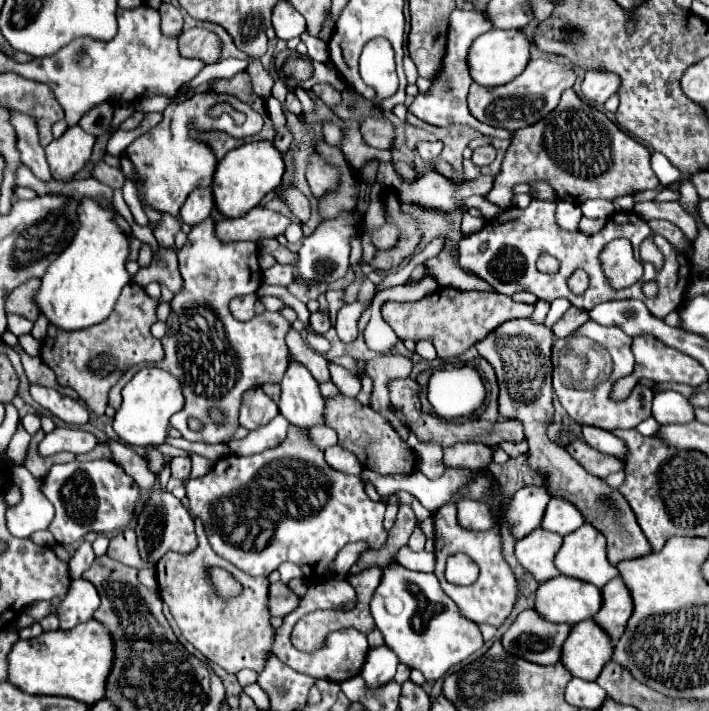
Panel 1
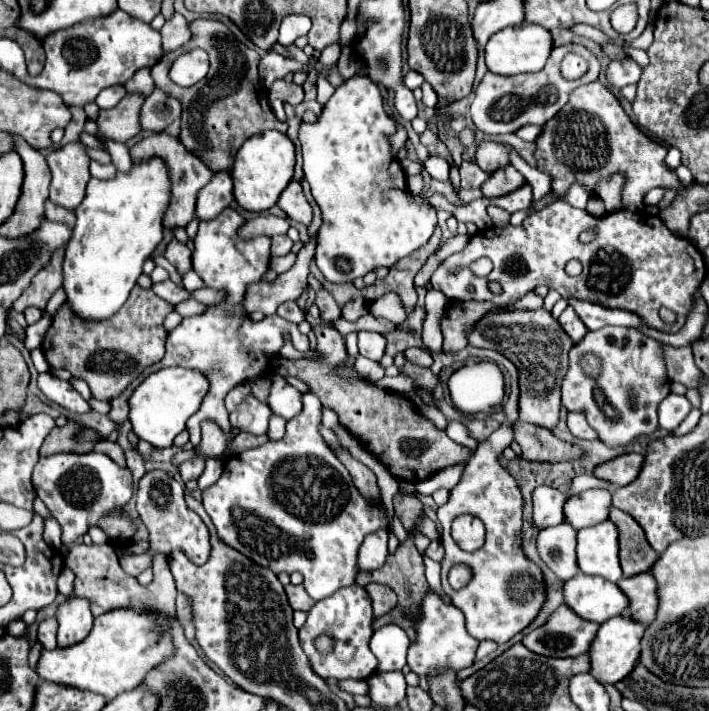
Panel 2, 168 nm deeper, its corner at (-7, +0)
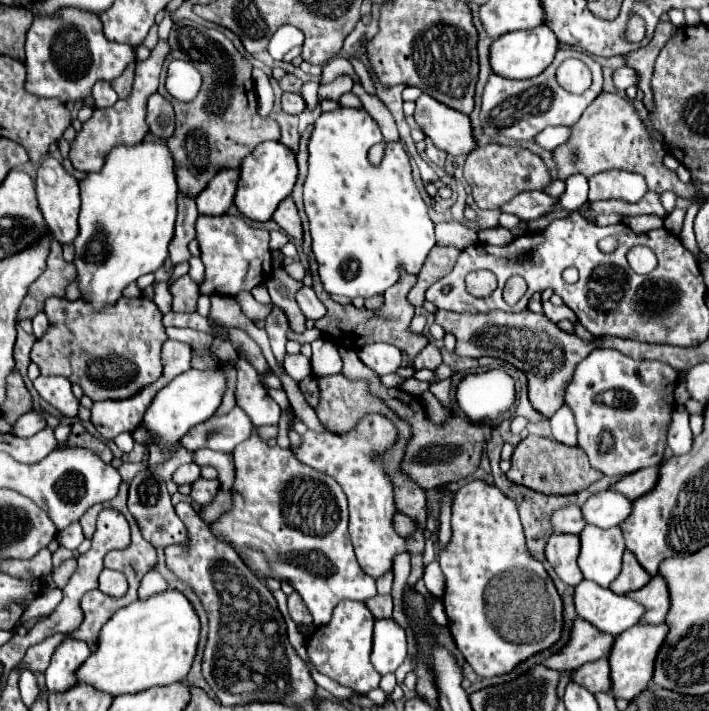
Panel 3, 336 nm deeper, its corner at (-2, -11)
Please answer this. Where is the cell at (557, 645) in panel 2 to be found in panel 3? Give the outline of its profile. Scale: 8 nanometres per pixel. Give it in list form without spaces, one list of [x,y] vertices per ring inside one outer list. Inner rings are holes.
[[[576,618],[568,642],[564,644],[564,648],[560,648],[560,652],[546,658],[544,666],[552,670],[576,670],[588,662],[596,662],[608,656],[612,642],[614,636],[604,634],[586,620]]]

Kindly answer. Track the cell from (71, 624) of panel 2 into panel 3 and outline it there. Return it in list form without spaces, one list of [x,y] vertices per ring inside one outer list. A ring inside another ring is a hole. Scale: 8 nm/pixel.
[[[66,636],[62,640],[62,644],[58,644],[58,648],[54,650],[52,662],[50,662],[48,670],[44,672],[48,690],[60,692],[60,690],[74,686],[76,684],[74,672],[88,656],[90,656],[90,648],[84,640],[74,640],[70,636]]]

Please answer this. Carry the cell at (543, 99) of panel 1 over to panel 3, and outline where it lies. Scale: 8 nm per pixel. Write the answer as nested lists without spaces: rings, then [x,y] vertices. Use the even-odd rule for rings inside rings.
[[[560,48],[556,52],[554,62],[536,78],[528,80],[506,80],[496,74],[492,74],[486,82],[484,94],[482,94],[482,110],[480,110],[480,120],[482,120],[482,130],[488,136],[508,136],[512,140],[532,140],[538,132],[542,132],[548,126],[570,126],[582,116],[586,106],[602,92],[602,68],[596,60],[592,60],[586,52],[574,50],[574,48]],[[566,58],[580,58],[592,72],[592,86],[582,92],[582,94],[570,94],[562,90],[554,78],[556,68],[560,62]]]

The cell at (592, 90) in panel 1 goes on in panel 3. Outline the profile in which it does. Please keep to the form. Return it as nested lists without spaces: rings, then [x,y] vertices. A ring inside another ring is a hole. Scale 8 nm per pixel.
[[[622,66],[622,68],[618,68],[618,70],[612,74],[612,80],[614,80],[616,90],[626,90],[628,86],[636,84],[636,72],[634,72],[634,68]]]

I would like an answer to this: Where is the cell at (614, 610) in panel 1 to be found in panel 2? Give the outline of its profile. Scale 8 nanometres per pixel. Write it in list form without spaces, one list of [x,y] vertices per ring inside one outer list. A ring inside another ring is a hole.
[[[639,573],[635,577],[621,579],[619,589],[629,593],[631,597],[631,609],[627,609],[625,615],[629,615],[633,621],[639,621],[643,625],[649,625],[657,615],[657,581],[651,573]]]

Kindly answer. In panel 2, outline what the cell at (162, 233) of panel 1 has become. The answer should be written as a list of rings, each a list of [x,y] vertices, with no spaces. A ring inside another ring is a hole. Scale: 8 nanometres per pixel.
[[[173,239],[169,245],[167,245],[167,251],[165,251],[165,257],[169,263],[175,265],[175,269],[179,271],[179,275],[183,277],[185,271],[191,269],[191,251],[181,245],[177,239]]]

